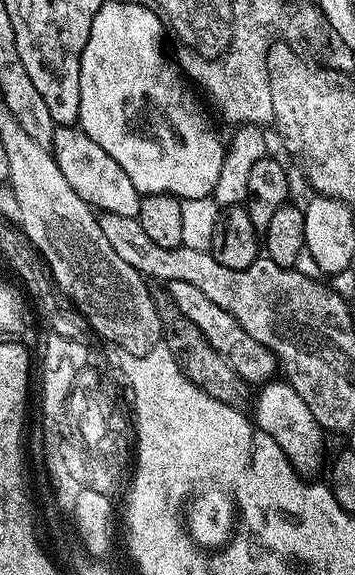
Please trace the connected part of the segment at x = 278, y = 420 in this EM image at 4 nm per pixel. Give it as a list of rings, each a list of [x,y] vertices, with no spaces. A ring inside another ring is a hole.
[[[268,380],[258,387],[259,399],[255,402],[255,414],[253,413],[253,422],[262,433],[268,434],[273,441],[279,445],[281,452],[285,452],[285,456],[291,462],[292,467],[298,470],[300,475],[315,476],[319,469],[324,469],[325,458],[323,462],[323,438],[325,431],[319,427],[317,420],[313,420],[313,412],[309,408],[309,404],[305,404],[305,400],[301,400],[301,396],[297,396],[297,392],[291,387],[290,381]]]

